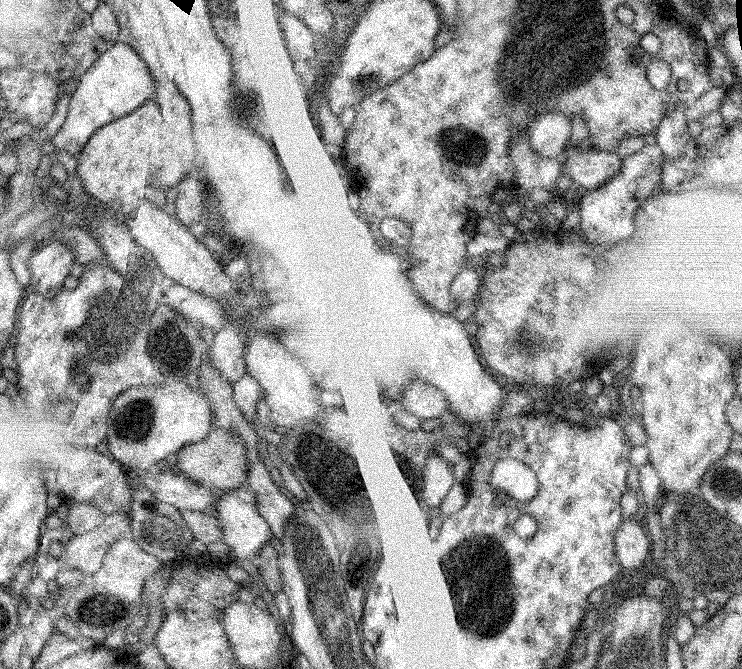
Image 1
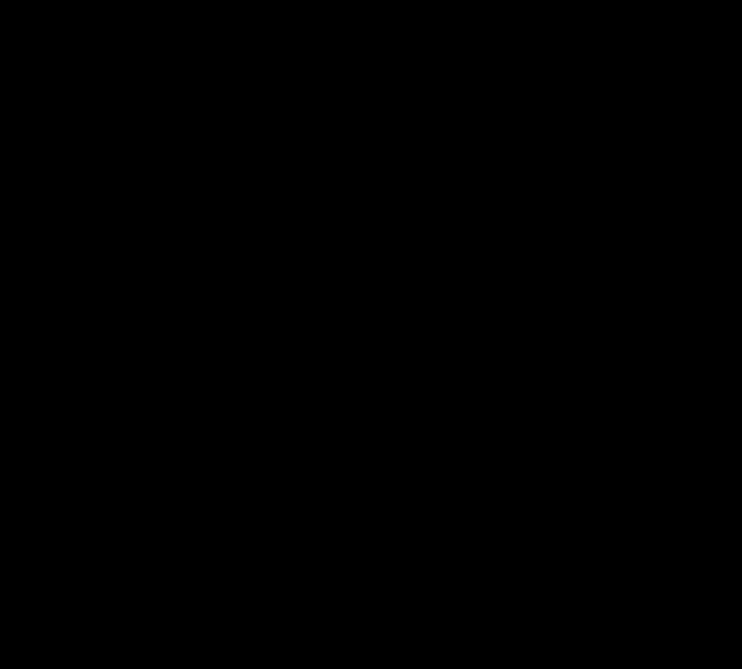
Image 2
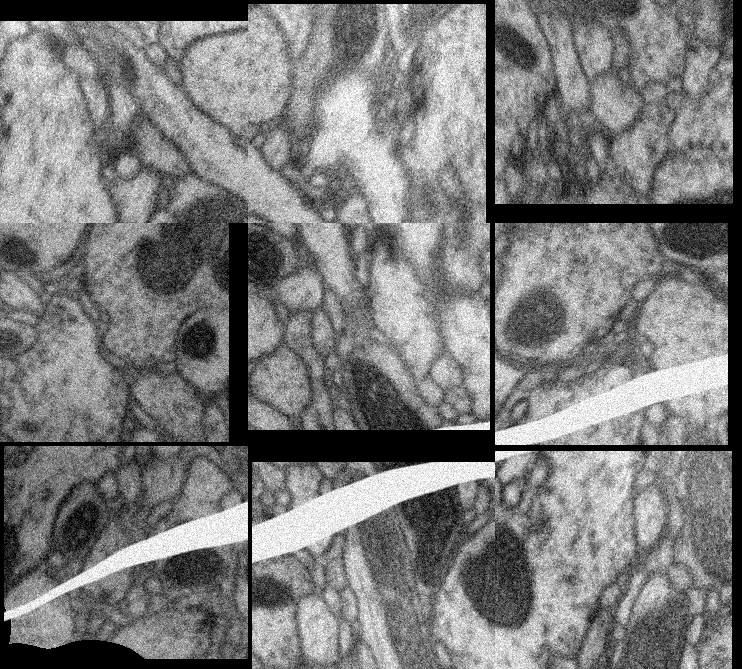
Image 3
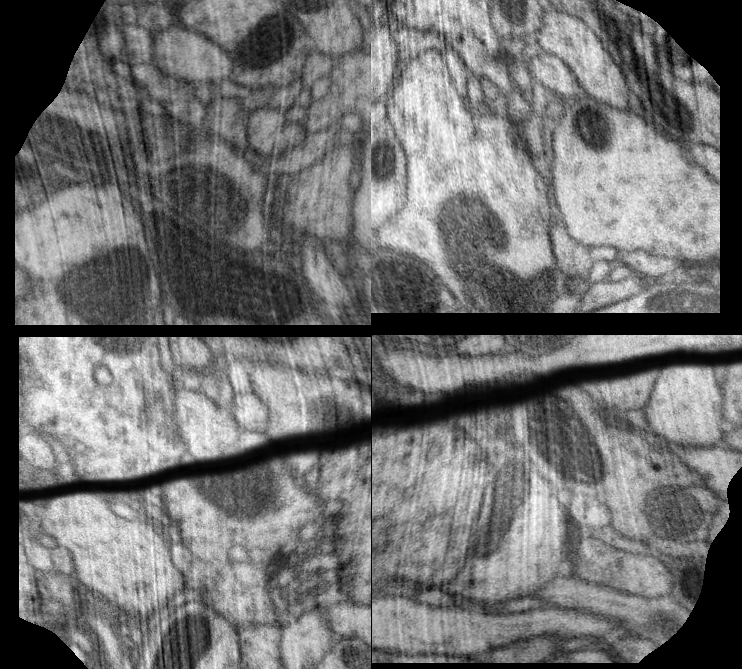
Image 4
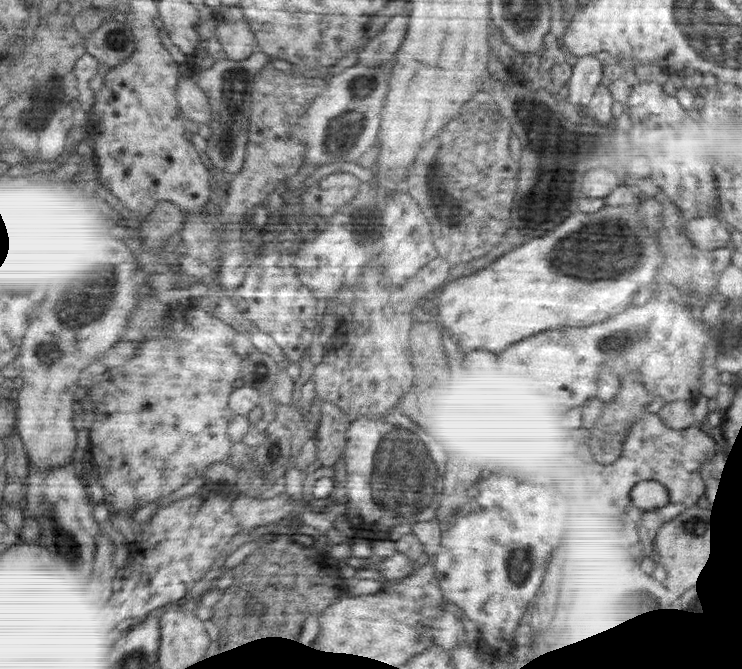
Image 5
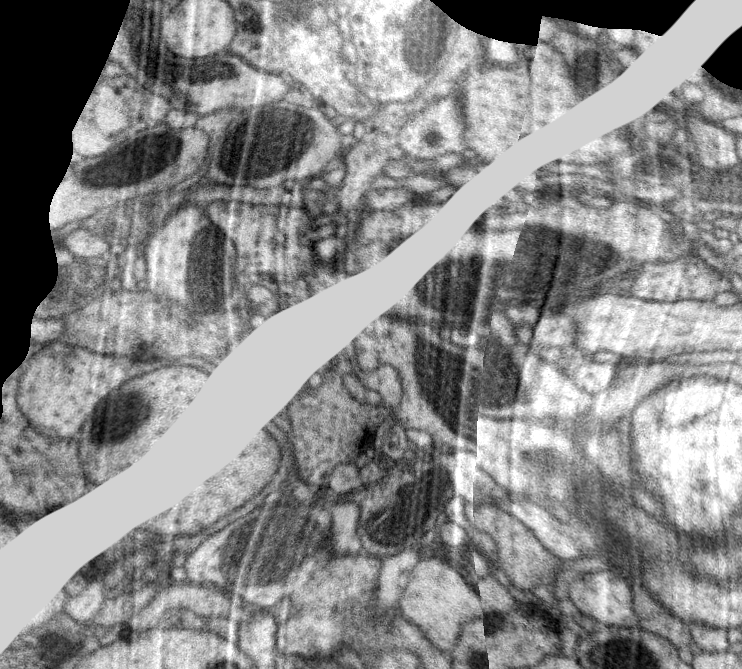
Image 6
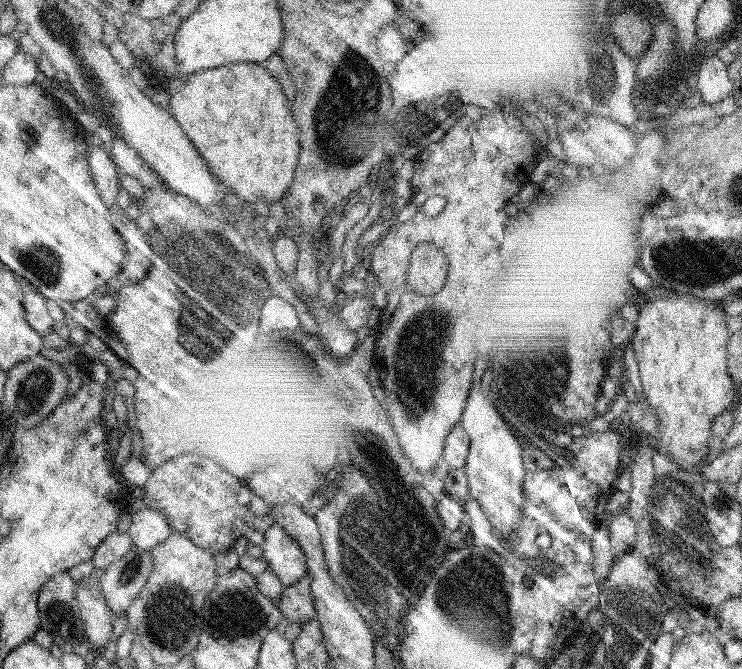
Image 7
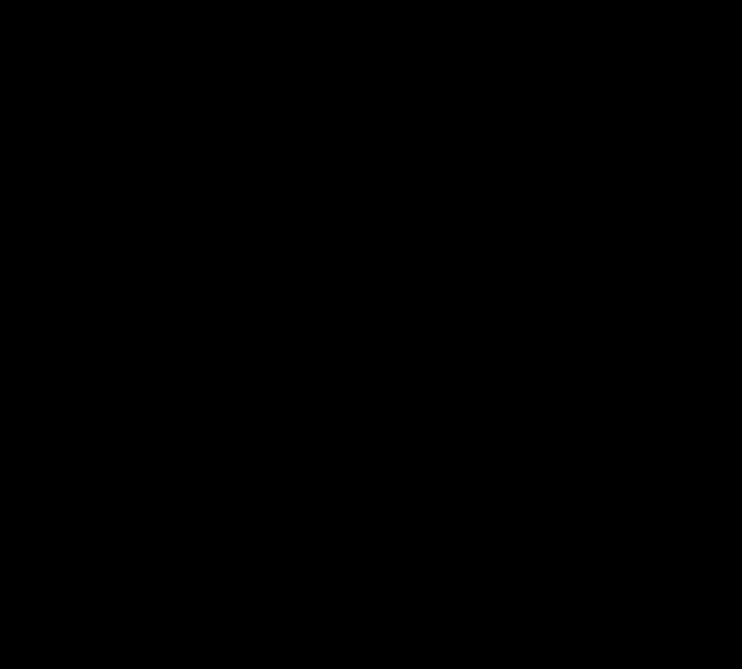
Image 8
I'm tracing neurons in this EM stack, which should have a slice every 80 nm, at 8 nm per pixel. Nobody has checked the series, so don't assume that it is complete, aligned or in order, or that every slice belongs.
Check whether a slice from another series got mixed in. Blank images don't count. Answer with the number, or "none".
5

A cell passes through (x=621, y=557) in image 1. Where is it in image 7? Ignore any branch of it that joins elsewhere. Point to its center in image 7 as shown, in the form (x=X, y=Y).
(x=622, y=534)

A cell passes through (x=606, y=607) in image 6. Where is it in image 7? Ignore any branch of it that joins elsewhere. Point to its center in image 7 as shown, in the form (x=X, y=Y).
(x=281, y=552)

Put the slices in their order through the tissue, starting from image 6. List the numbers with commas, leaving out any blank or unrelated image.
6, 7, 4, 3, 1

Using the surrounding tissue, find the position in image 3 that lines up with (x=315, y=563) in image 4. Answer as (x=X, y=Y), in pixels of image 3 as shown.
(x=546, y=136)

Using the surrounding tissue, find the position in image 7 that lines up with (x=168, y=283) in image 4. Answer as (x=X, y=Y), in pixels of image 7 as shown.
(x=439, y=554)

